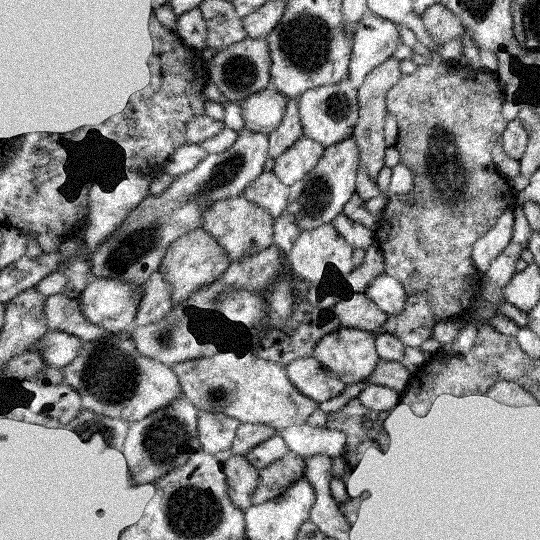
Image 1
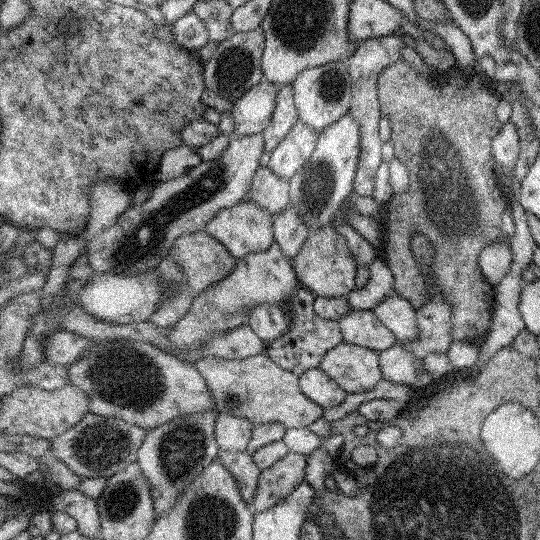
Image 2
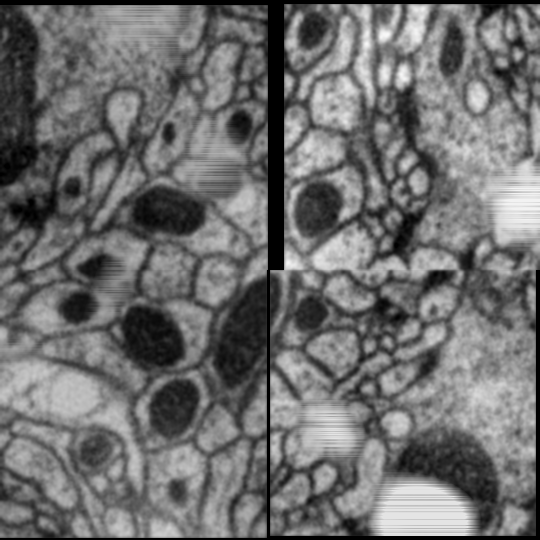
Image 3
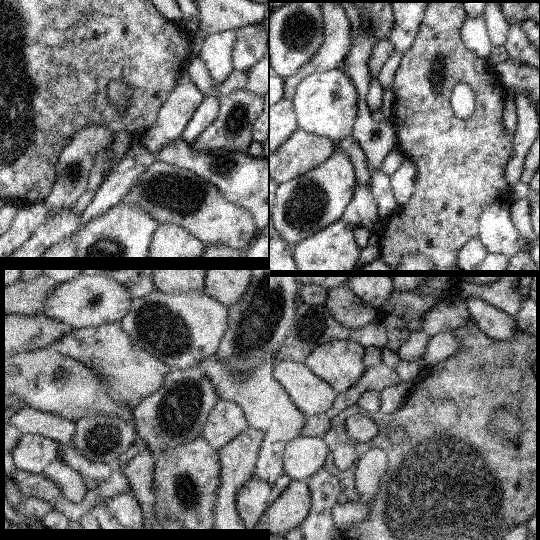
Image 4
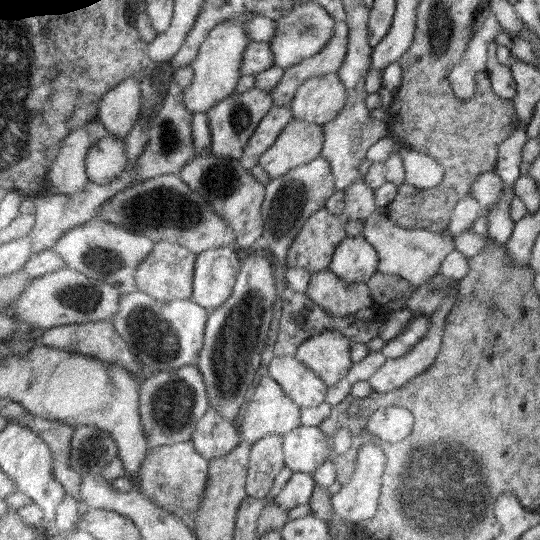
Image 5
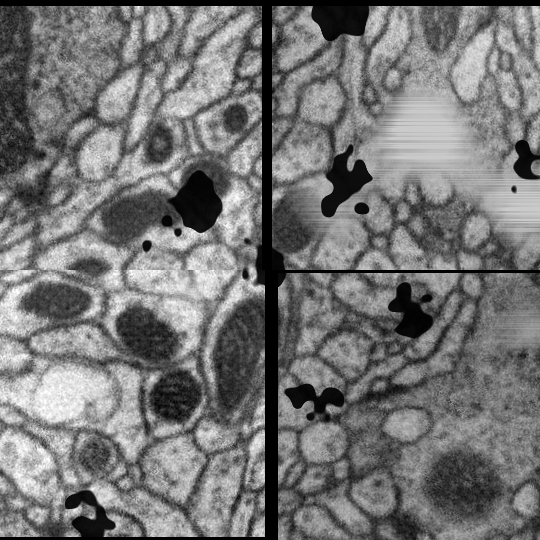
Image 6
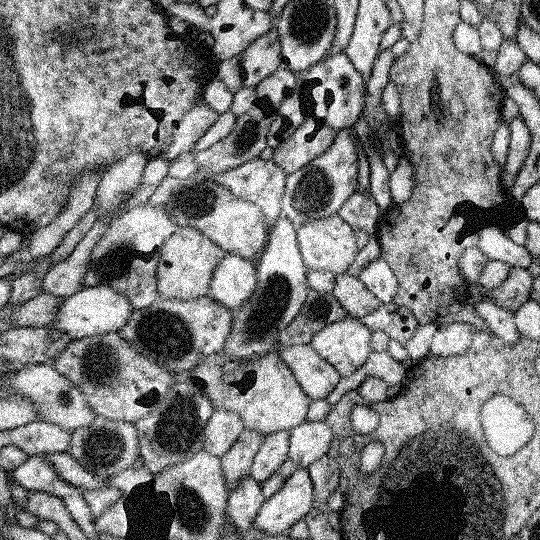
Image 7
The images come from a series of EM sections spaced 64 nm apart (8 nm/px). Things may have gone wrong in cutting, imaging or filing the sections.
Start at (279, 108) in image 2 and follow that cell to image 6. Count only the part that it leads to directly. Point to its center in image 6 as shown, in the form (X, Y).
(242, 161)

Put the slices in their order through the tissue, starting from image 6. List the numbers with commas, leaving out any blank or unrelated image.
6, 5, 3, 4, 7, 1, 2

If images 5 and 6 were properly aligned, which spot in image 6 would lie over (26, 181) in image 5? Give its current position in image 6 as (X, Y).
(26, 189)

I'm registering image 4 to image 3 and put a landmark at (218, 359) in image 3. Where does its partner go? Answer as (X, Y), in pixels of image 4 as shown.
(226, 351)

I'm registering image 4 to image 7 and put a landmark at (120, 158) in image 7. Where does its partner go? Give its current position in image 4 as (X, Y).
(111, 143)

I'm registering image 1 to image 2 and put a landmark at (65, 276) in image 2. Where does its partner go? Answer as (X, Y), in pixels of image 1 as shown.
(71, 280)

